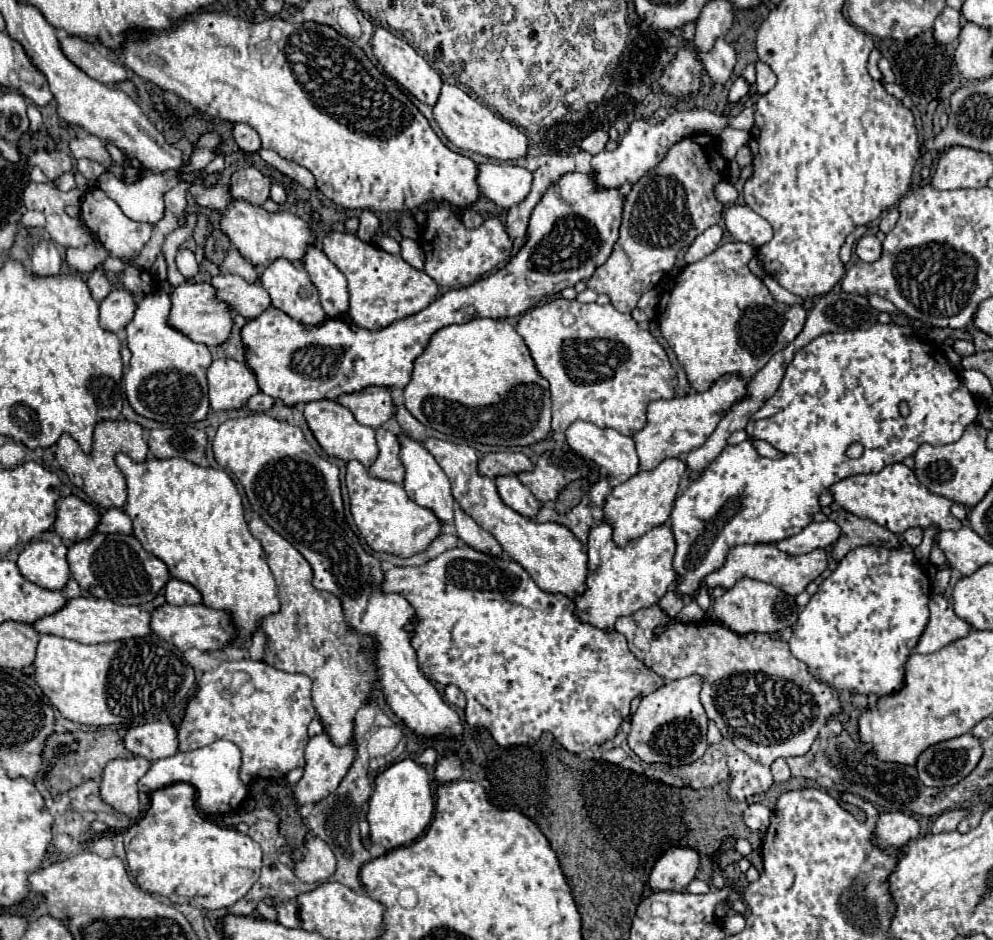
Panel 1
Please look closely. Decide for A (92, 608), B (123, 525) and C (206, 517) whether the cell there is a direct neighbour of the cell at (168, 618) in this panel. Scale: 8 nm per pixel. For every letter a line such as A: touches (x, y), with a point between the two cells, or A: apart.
A: touches (149, 620)
B: apart
C: touches (229, 616)

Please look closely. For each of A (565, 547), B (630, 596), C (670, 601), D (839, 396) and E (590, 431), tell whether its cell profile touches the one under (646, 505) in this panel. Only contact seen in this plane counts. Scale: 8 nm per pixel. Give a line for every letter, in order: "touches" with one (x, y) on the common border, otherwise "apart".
A: apart
B: touches (630, 540)
C: apart
D: touches (673, 504)
E: touches (631, 477)

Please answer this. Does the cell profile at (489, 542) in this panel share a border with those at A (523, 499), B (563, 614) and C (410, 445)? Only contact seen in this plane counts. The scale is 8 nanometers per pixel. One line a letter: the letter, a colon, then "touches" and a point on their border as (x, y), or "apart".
A: apart
B: touches (481, 551)
C: touches (454, 514)

